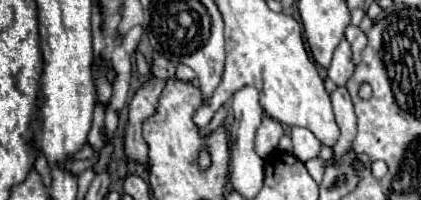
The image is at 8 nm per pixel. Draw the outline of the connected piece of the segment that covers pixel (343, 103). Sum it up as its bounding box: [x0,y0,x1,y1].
[331,87,357,161]

